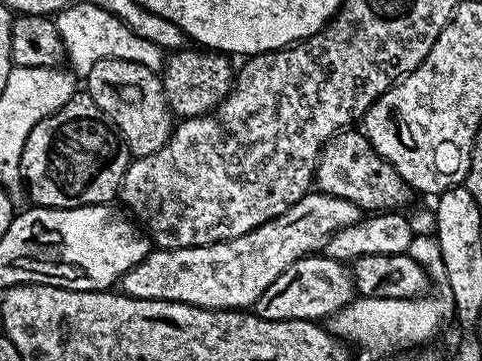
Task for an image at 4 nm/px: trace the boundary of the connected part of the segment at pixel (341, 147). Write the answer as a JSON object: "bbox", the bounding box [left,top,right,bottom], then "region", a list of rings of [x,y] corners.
{"bbox":[315,131,415,211],"region":[[[342,131],[336,137],[332,137],[328,143],[321,149],[321,158],[317,161],[317,175],[315,185],[322,193],[330,193],[339,199],[347,199],[351,203],[355,203],[363,211],[401,211],[406,207],[412,197],[415,197],[415,191],[405,182],[399,175],[399,171],[395,171],[395,167],[391,163],[387,163],[387,159],[383,159],[375,151],[375,147],[371,147],[371,143],[366,139],[364,132],[349,133],[353,131]]]}

